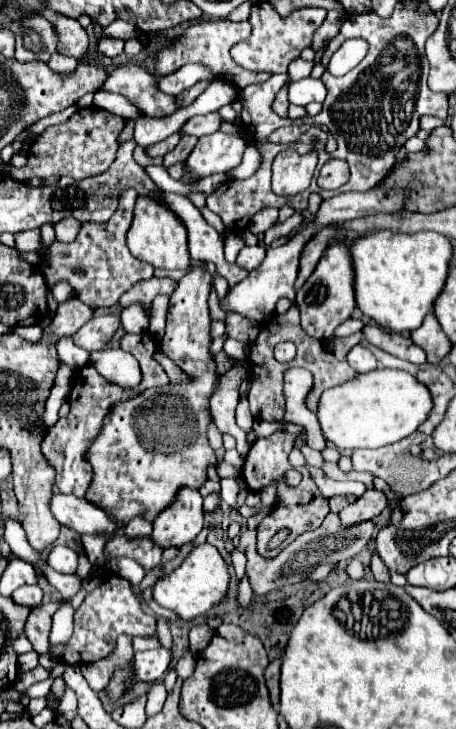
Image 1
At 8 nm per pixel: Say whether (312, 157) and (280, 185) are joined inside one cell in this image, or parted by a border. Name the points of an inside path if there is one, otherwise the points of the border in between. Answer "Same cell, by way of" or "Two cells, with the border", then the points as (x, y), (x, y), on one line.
Same cell, by way of (301, 177)

